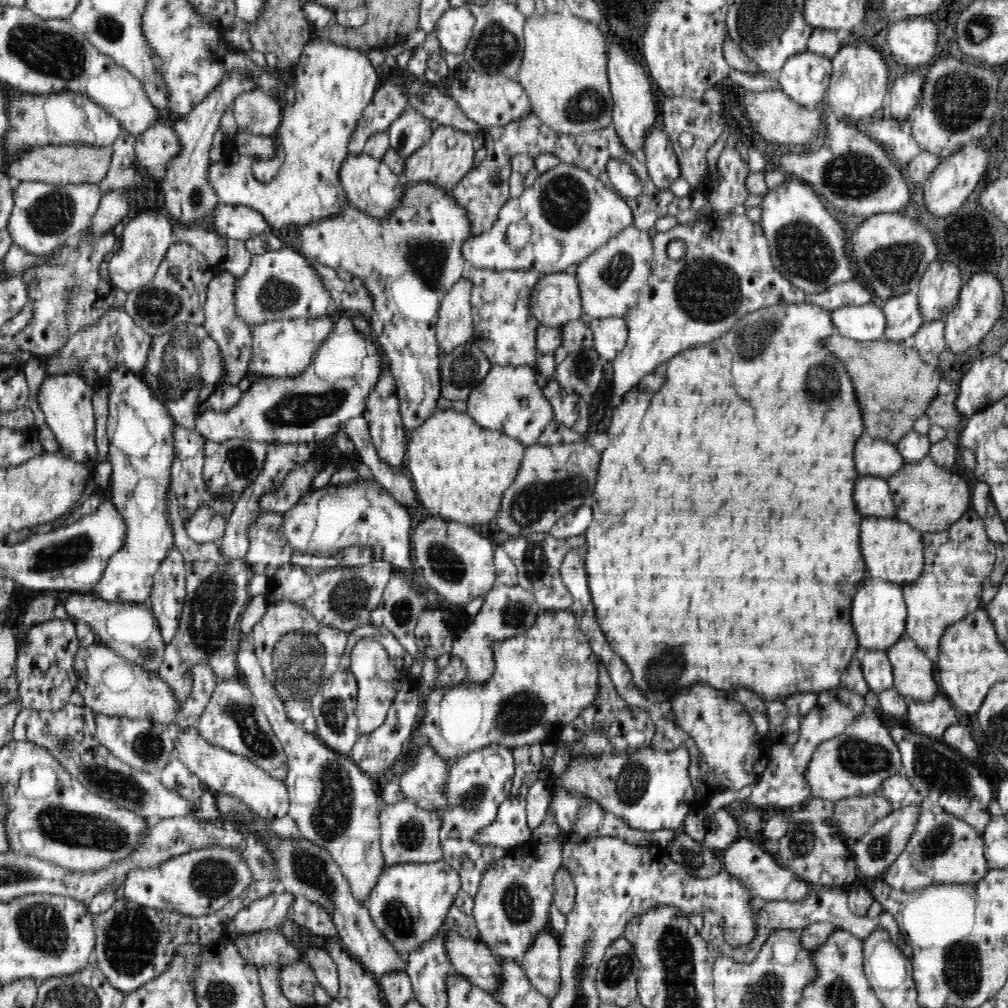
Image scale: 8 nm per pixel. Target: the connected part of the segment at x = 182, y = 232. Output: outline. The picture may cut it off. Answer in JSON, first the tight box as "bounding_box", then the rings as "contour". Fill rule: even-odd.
{"bounding_box":[172,223,227,266],"contour":[[[178,223],[172,225],[174,240],[194,246],[206,256],[212,266],[216,264],[221,266],[227,255],[226,239],[210,232],[208,228],[185,228]]]}

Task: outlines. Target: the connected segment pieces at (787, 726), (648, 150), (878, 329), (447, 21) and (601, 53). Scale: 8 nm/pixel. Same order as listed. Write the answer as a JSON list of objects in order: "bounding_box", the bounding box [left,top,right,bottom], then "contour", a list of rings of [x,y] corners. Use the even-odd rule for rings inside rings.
[{"bounding_box":[767,693,817,744],"contour":[[[817,693],[792,694],[792,700],[767,701],[769,732],[775,743],[796,744],[800,738],[800,720],[816,706]]]},{"bounding_box":[642,125,680,188],"contour":[[[657,125],[648,130],[642,150],[648,174],[658,188],[670,188],[680,176],[680,163],[667,132]]]},{"bounding_box":[830,302,885,341],"contour":[[[872,302],[865,305],[846,305],[844,307],[836,307],[830,311],[831,324],[833,325],[834,332],[850,338],[855,341],[878,341],[883,338],[885,329],[885,314],[878,306]]]},{"bounding_box":[435,6,475,54],"contour":[[[468,6],[446,10],[435,29],[440,46],[452,54],[463,54],[472,38],[475,23],[475,15]]]},{"bounding_box":[516,12,613,135],"contour":[[[536,12],[525,21],[523,37],[525,47],[523,57],[516,74],[516,80],[527,92],[532,112],[540,117],[544,125],[558,133],[579,135],[608,128],[613,122],[613,97],[608,77],[608,33],[596,23],[588,22],[574,14],[557,12]]]}]

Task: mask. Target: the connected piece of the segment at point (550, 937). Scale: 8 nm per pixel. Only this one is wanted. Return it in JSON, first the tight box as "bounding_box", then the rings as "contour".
{"bounding_box":[521,929,561,999],"contour":[[[549,929],[537,934],[528,952],[521,958],[521,968],[536,991],[553,999],[561,986],[559,940]]]}

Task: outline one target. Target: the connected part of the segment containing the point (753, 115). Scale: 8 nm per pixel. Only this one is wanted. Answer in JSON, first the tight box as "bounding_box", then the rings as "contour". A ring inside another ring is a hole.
{"bounding_box":[744,88,820,150],"contour":[[[780,88],[761,92],[745,91],[744,106],[751,127],[758,132],[762,140],[778,150],[794,150],[794,146],[800,146],[807,138],[813,136],[814,131],[820,130],[818,111],[815,108],[802,108]]]}

